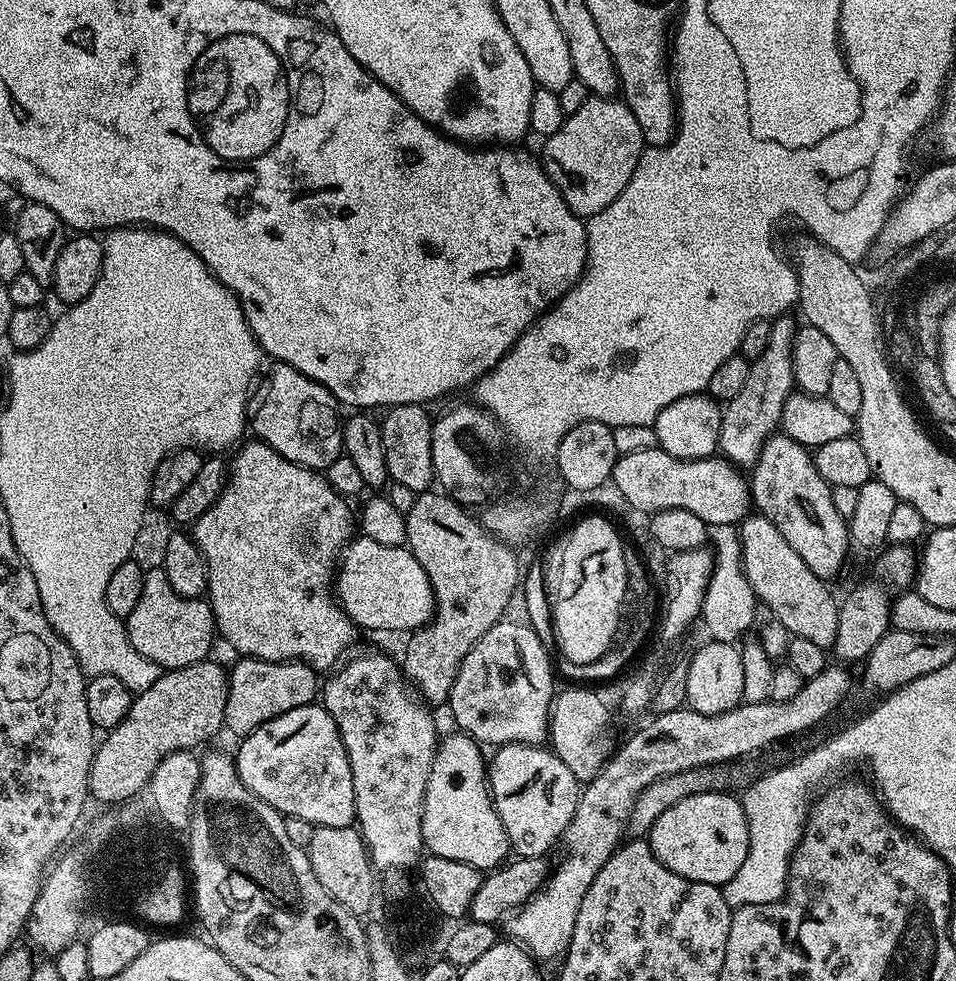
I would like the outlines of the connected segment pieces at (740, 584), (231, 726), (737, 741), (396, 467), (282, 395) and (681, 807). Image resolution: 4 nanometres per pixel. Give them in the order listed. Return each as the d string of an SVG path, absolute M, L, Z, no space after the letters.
M735 524L709 525L708 538L712 545L713 563L710 584L701 608L701 621L711 639L735 643L745 635L744 631L751 629L754 608L758 603L753 587L745 578L739 527Z
M237 659L237 664L228 672L228 697L224 728L232 731L236 738L249 736L258 726L294 710L298 706L313 703L318 696L317 673L298 660L254 660Z
M829 666L822 674L804 681L802 690L798 690L790 702L769 699L753 704L741 702L736 708L714 716L703 716L687 706L653 715L653 720L642 725L621 748L619 745L601 772L583 785L574 818L562 837L564 857L554 864L543 886L507 917L507 939L519 944L537 962L559 961L568 950L578 906L582 906L590 882L594 882L598 870L606 866L622 843L638 794L658 782L658 778L706 768L710 764L736 762L739 756L760 752L779 740L808 731L826 719L852 688L849 669L836 667Z
M393 404L383 413L384 420L379 421L380 433L382 434L382 450L386 450L386 470L388 471L391 483L401 484L409 488L412 494L419 494L429 491L436 480L434 470L434 454L432 453L432 421L433 417L428 416L429 409L422 404Z
M278 362L272 367L264 384L264 396L252 410L250 424L254 426L253 433L288 461L325 471L343 453L342 420L338 418L337 400L328 388L306 378L289 364Z
M703 792L674 802L670 810L658 814L646 837L654 858L674 874L694 882L723 886L742 870L750 846L748 816L744 805L728 792Z

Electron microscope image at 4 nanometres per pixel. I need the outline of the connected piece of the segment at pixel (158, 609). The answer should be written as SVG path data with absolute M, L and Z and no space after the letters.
M163 567L148 568L142 582L142 598L138 598L138 606L126 618L128 637L142 654L142 658L150 658L161 670L185 668L199 660L209 659L212 648L212 635L217 635L216 619L212 616L212 606L207 599L191 600L182 598L170 586L170 578L166 578Z

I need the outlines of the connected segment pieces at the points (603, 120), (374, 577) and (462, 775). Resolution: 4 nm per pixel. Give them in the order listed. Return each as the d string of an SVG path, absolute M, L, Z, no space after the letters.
M589 95L578 110L567 113L562 130L547 136L543 144L544 172L562 194L566 206L581 218L606 210L626 190L626 182L630 182L646 147L634 110L616 96L594 95Z
M357 535L342 553L334 577L334 595L357 629L411 634L423 628L436 611L436 599L422 562L407 546L382 546L374 538Z
M455 734L439 741L430 766L430 778L426 782L426 798L422 810L422 838L425 849L431 855L442 858L454 858L456 862L466 862L481 870L495 870L505 863L510 856L508 835L498 818L488 791L488 770L486 756L483 756L481 745L467 734Z

